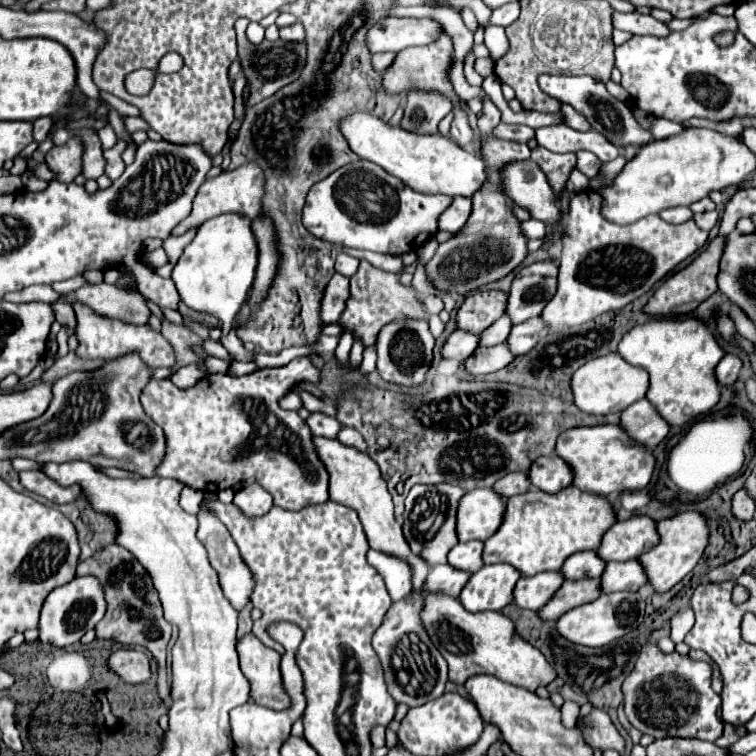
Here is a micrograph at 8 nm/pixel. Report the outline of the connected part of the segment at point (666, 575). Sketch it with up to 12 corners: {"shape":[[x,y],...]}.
{"shape":[[700,512],[658,522],[660,544],[638,560],[656,592],[676,586],[704,556]]}

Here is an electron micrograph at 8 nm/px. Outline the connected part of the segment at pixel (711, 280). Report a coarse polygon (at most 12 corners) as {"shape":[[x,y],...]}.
{"shape":[[716,236],[648,300],[646,314],[686,314],[718,290]]}

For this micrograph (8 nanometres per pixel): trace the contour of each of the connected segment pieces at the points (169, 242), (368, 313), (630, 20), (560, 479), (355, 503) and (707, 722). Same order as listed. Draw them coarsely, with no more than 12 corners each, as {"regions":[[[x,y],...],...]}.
{"regions":[[[196,230],[164,240],[170,262],[178,262],[186,244],[196,236]],[[362,260],[338,324],[364,348],[396,320],[428,320],[414,286]],[[612,12],[612,26],[630,34],[664,36],[670,30],[640,12]],[[540,456],[530,468],[530,482],[544,492],[572,484],[568,462]],[[314,438],[330,500],[350,506],[370,548],[404,560],[412,592],[430,566],[394,518],[392,496],[368,454]],[[642,644],[622,684],[652,738],[722,734],[712,666]]]}

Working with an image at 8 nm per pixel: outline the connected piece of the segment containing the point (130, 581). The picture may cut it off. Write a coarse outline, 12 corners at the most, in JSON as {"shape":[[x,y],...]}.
{"shape":[[110,544],[78,564],[100,578],[108,612],[96,638],[144,646],[170,704],[172,626],[146,568]]}

